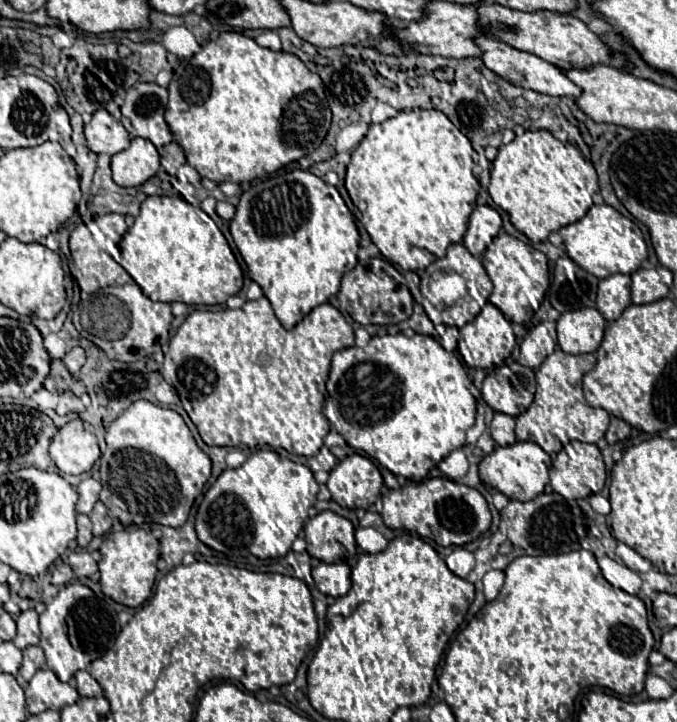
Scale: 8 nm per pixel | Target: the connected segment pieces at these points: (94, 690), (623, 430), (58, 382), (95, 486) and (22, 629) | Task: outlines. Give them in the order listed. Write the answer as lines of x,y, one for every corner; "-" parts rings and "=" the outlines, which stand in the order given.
77,671
75,673
75,681
77,681
75,687
77,687
81,697
101,697
103,695
99,683
87,671
=
611,417
611,423
609,423
609,429
607,429
607,443
613,445
617,441
623,441
627,435
631,433
631,425
625,423
623,419
617,419
617,417
=
53,363
51,367
53,367
53,371
51,371
49,379
45,381
45,387
47,387
49,391
59,393
59,391
69,389
69,391
73,391
75,395
83,395
83,393
85,393
85,387
83,387
83,383
81,383
81,381
77,381
75,377
71,379
71,375
69,375
69,373
67,373
67,377
61,377
61,373
59,373
59,371
63,369
63,365
61,365
61,363
=
85,477
79,487
77,487
77,493
79,493
79,501
77,501
77,513
85,513
89,515
93,505
99,501
99,491
101,491
101,483
93,477
=
27,609
17,617
17,637
13,639
13,643
19,649
25,649
29,645
37,645
39,643
39,621
37,621
37,613
35,609

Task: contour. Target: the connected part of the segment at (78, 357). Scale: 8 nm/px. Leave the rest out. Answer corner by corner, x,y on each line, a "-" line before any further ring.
73,347
65,357
63,357
63,363
69,367
69,371
79,377
79,371
81,371
81,365
85,363
86,355
84,349
81,347

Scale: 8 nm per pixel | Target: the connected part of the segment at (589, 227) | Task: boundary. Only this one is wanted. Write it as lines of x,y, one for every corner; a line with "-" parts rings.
607,203
593,205
585,213
583,219
561,227
559,233
563,237
567,255
581,269
585,269
587,273
591,273
599,279
605,279
605,277
615,275
615,273
631,275
647,259
647,245
645,245
641,229

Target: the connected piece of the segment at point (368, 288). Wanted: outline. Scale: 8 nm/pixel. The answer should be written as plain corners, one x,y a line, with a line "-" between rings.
381,257
369,259
365,265
357,265
355,269
347,271
341,279
341,289
337,293
339,309
347,311
353,321
361,325
393,325
409,319
413,313
413,297
407,289
403,275

